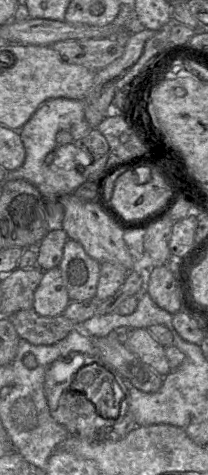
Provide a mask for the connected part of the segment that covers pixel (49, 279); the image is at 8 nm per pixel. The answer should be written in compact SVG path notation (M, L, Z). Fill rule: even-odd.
M59 267L44 271L34 293L33 310L42 317L56 317L63 314L70 302Z

